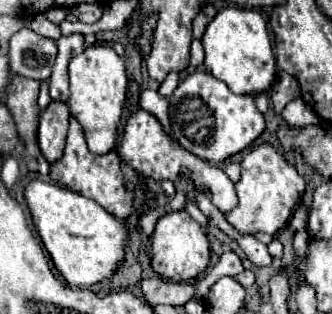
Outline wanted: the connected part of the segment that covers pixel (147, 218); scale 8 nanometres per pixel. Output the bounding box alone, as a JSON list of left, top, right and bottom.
[137,208,165,235]

